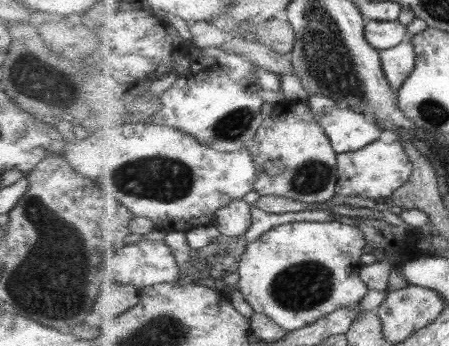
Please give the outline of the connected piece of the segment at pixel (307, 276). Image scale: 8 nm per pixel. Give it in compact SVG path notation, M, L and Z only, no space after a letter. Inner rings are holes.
M332 220L328 223L322 223L320 221L304 221L288 223L287 225L280 225L268 231L259 241L247 246L247 251L242 256L242 262L237 272L239 281L237 284L240 293L243 295L245 301L252 307L252 309L258 313L262 313L270 319L274 320L274 323L282 326L285 330L299 330L308 325L312 325L322 319L324 316L331 314L336 310L343 309L348 305L359 304L364 295L370 291L367 287L367 283L364 283L363 278L360 276L360 269L364 267L360 263L360 257L364 255L364 247L368 245L365 239L365 234L361 229L355 225L346 225L346 223L340 223L340 221Z

